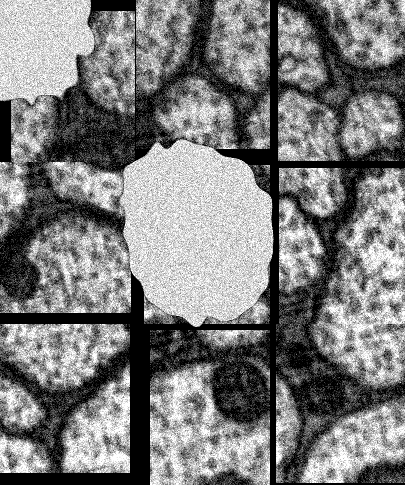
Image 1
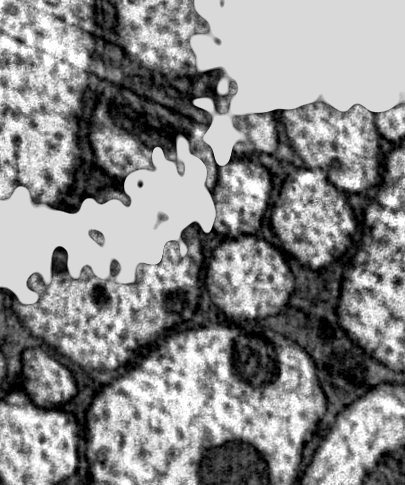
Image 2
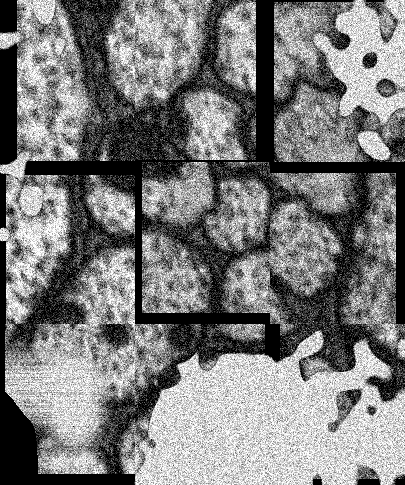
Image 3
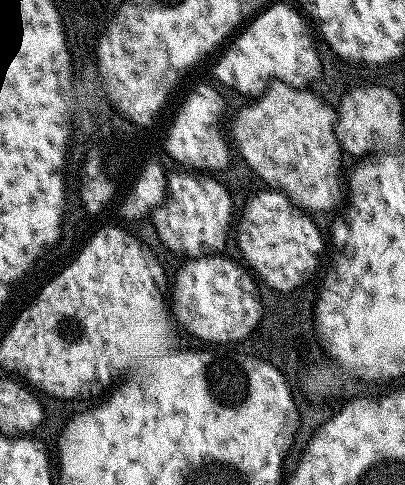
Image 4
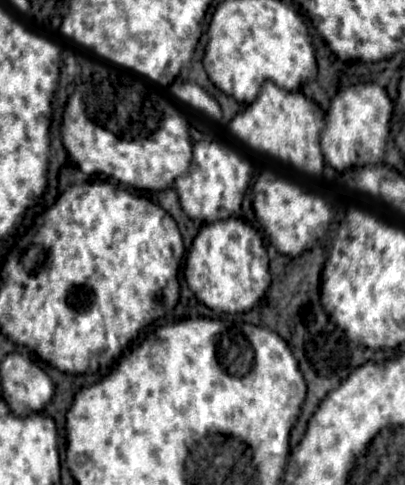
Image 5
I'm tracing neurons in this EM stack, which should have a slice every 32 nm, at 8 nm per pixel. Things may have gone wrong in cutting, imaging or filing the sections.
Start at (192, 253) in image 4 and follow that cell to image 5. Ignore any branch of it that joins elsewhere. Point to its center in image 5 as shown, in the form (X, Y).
(212, 188)

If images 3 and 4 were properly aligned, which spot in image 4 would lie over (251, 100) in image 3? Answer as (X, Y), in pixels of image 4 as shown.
(239, 99)

